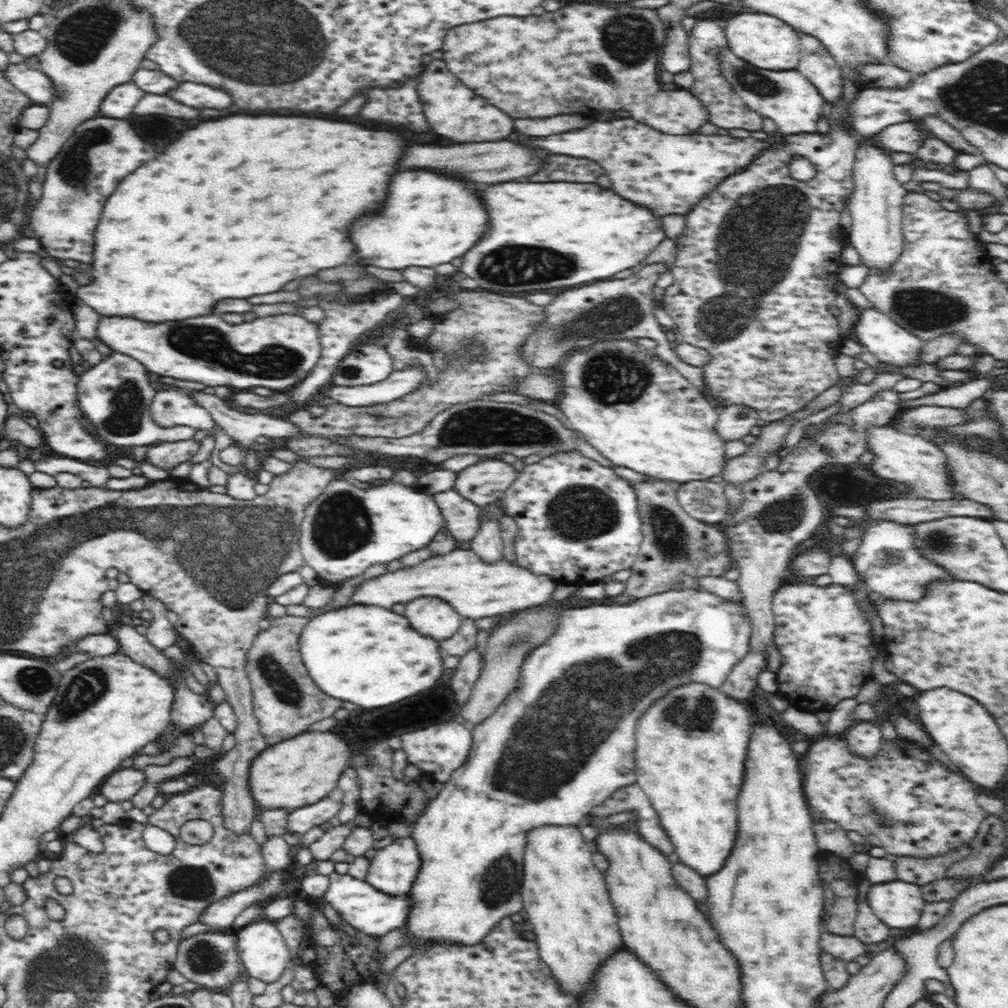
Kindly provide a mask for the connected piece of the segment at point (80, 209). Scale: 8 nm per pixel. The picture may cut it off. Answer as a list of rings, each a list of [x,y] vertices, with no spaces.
[[[95,117],[84,121],[79,131],[75,132],[64,148],[58,151],[50,164],[46,164],[46,174],[42,182],[42,193],[35,201],[30,212],[30,225],[36,234],[35,238],[45,250],[46,256],[52,256],[59,262],[62,260],[76,260],[80,263],[89,263],[93,259],[93,234],[97,227],[100,212],[112,195],[118,182],[126,178],[134,168],[142,166],[144,162],[152,160],[156,156],[156,150],[152,144],[146,144],[135,130],[130,128],[130,122],[126,120]]]

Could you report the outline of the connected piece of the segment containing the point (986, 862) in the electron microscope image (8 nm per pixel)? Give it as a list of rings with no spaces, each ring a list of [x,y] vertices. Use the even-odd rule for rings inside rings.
[[[987,816],[972,838],[972,854],[948,868],[946,877],[981,877],[985,870],[1007,850],[1004,823],[994,816]]]

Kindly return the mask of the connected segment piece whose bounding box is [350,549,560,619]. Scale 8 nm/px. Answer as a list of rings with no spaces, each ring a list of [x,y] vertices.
[[[455,549],[448,554],[426,558],[416,566],[400,567],[374,578],[364,578],[352,592],[350,600],[354,605],[391,609],[394,604],[408,604],[419,597],[437,597],[446,601],[463,618],[482,619],[552,602],[554,588],[559,584],[554,578],[530,572],[518,563],[502,560],[486,565],[472,550]]]

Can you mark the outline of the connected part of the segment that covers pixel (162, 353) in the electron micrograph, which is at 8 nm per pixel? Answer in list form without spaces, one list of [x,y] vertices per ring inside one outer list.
[[[278,314],[278,316],[262,316],[252,322],[240,324],[228,323],[221,316],[209,315],[170,322],[160,325],[146,324],[132,317],[102,317],[96,327],[96,338],[106,344],[113,352],[120,352],[134,357],[148,371],[156,375],[171,376],[180,380],[194,380],[205,386],[229,386],[246,391],[256,386],[264,386],[273,391],[284,391],[292,384],[301,381],[308,372],[318,364],[322,354],[322,343],[319,342],[319,324],[310,322],[304,316]]]

